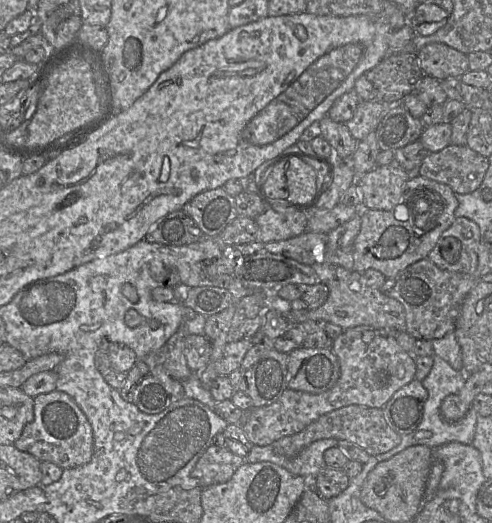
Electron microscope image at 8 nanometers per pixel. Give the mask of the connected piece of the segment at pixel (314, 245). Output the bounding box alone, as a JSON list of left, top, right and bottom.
[265,231,327,266]

